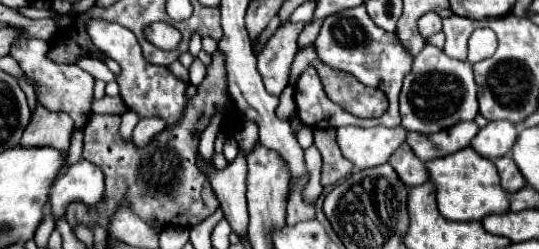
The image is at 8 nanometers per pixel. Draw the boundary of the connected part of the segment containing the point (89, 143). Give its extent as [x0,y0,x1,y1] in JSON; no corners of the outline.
[66,50,235,231]

